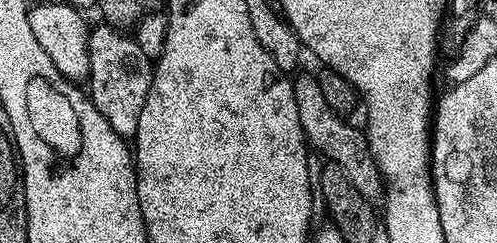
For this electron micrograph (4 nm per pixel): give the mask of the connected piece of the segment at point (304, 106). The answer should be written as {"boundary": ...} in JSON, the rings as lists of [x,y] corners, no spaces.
{"boundary":[[[315,73],[304,74],[299,79],[293,81],[294,100],[298,104],[298,120],[304,129],[305,139],[313,151],[328,157],[327,161],[331,165],[338,167],[342,172],[346,172],[346,178],[362,197],[369,200],[379,199],[382,194],[382,179],[380,170],[376,167],[374,156],[368,147],[368,139],[363,129],[355,130],[351,126],[347,117],[335,114],[326,104],[322,97],[322,87],[318,84],[318,77]]]}

